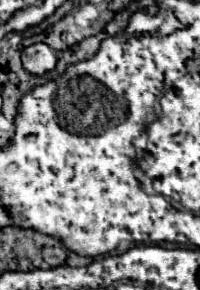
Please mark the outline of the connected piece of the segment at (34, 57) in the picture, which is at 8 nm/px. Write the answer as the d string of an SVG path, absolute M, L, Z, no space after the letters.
M36 43L22 51L22 65L30 75L44 75L56 69L56 55L46 43Z

